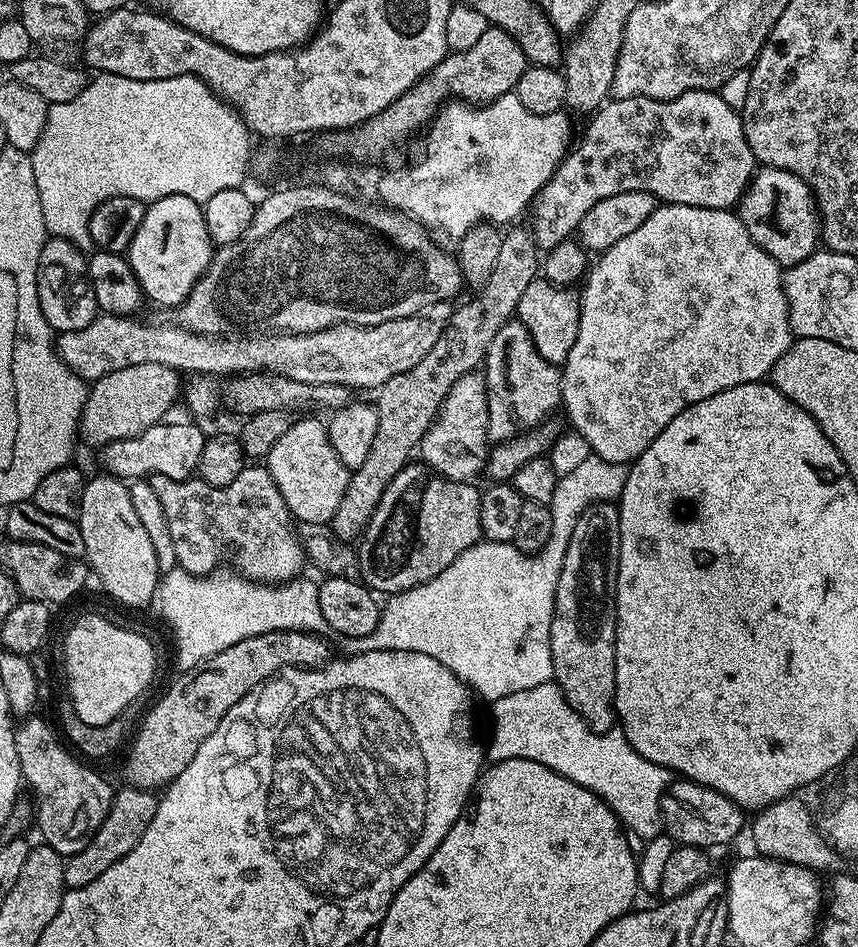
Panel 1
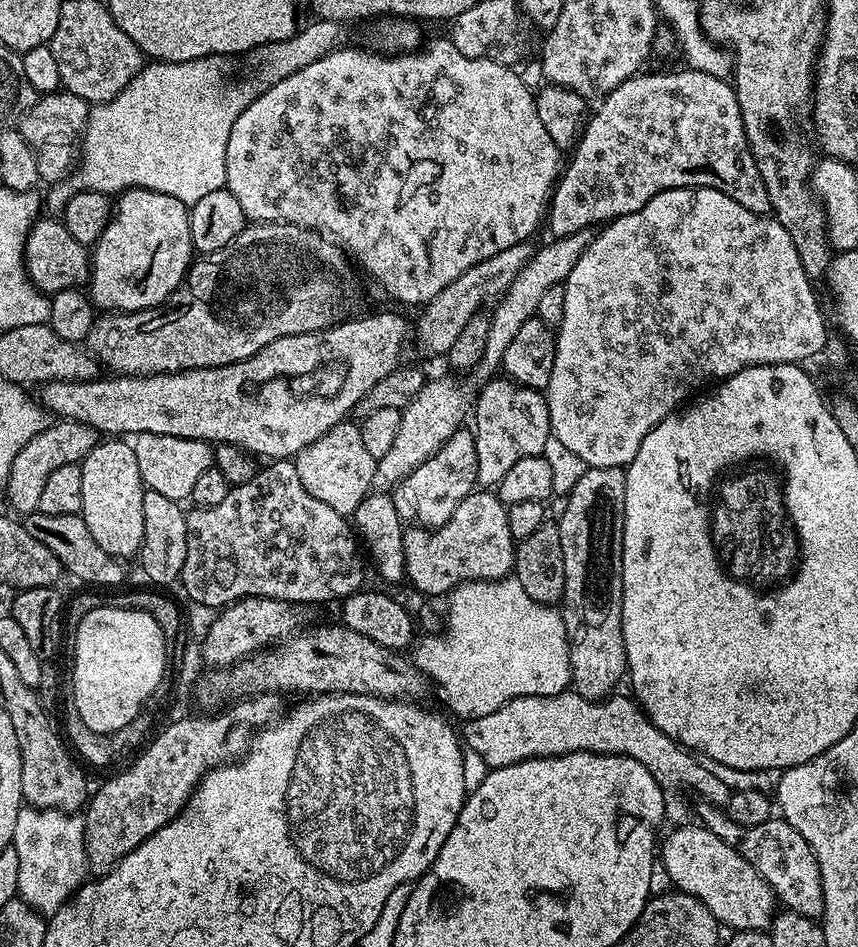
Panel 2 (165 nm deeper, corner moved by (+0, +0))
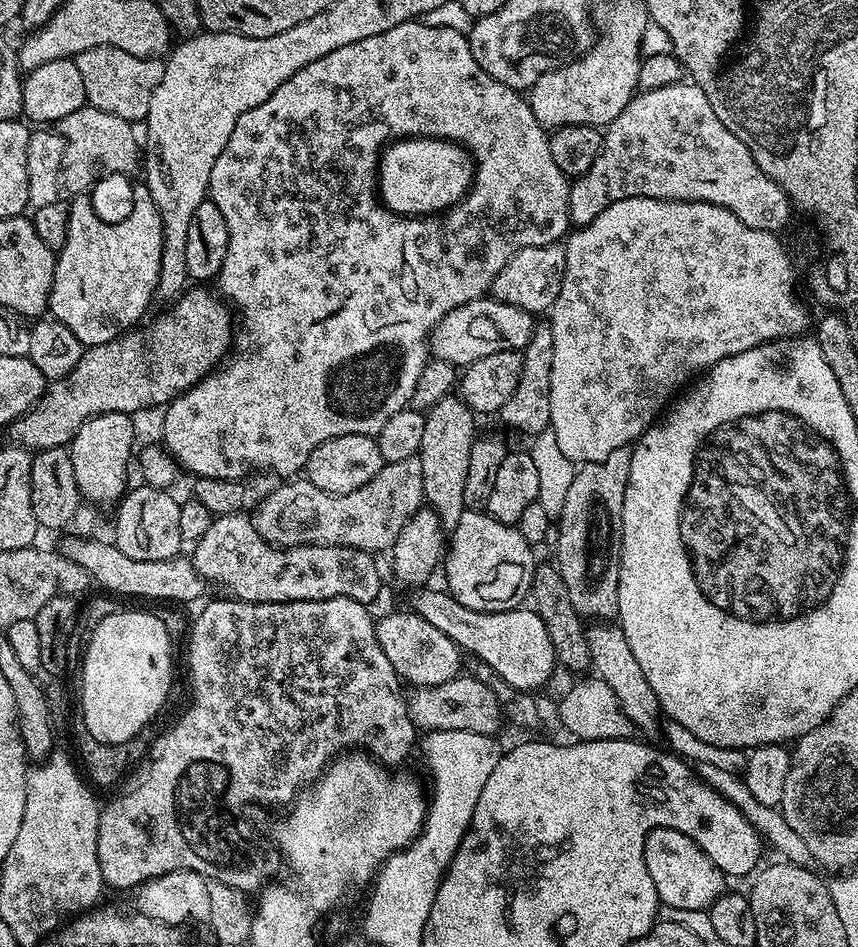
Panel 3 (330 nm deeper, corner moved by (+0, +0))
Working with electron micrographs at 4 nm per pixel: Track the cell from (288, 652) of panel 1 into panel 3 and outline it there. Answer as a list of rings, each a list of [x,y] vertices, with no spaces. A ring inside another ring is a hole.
[[[461,674],[450,682],[425,688],[413,687],[407,693],[408,713],[417,729],[425,733],[438,730],[470,730],[470,734],[496,736],[500,723],[505,723],[504,711],[486,682],[480,682],[473,674]]]

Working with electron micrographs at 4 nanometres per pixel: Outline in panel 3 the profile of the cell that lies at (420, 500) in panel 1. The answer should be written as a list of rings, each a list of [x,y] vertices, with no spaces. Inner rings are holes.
[[[466,510],[458,518],[458,526],[451,531],[446,544],[446,555],[442,561],[442,576],[446,591],[464,607],[480,612],[504,612],[519,609],[529,599],[532,591],[532,579],[538,567],[538,559],[533,545],[522,538],[519,527],[498,522],[486,510]]]

